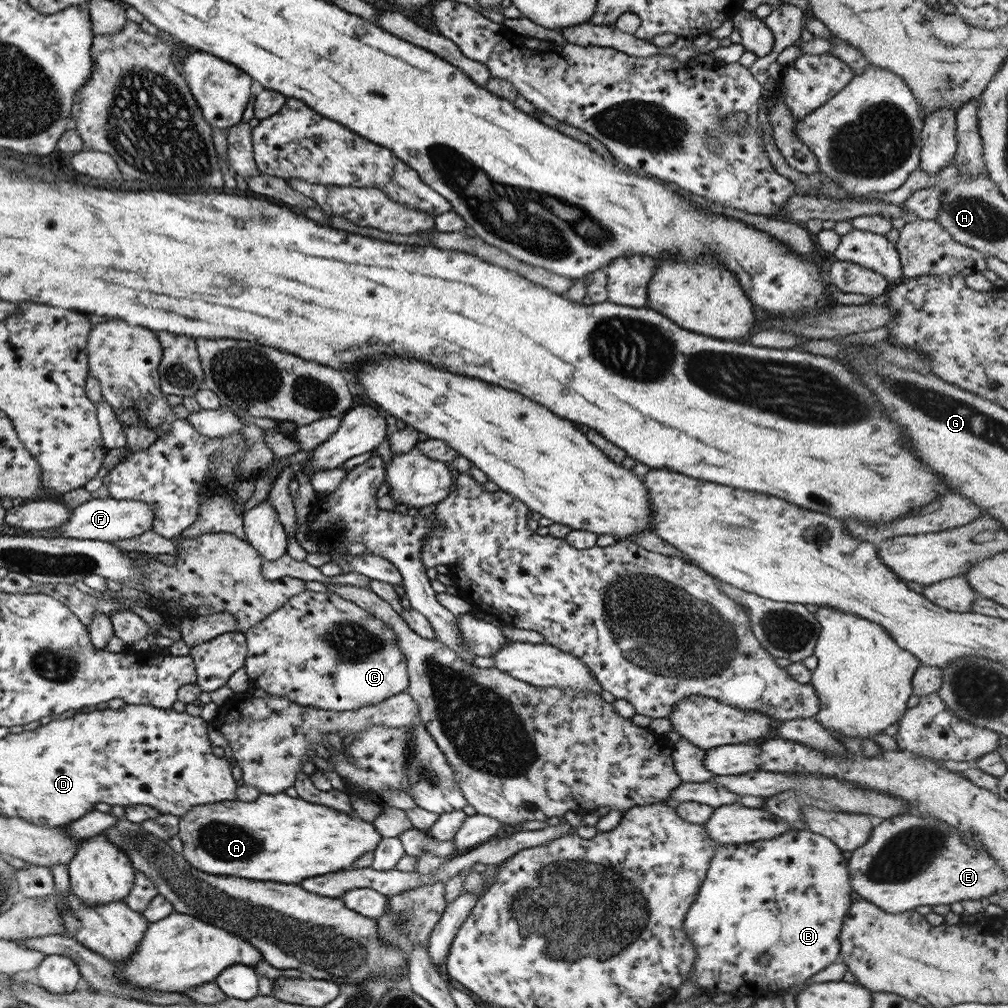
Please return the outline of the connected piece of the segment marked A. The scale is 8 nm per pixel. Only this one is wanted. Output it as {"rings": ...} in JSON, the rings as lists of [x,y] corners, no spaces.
{"rings":[[[284,792],[259,793],[257,798],[250,802],[235,799],[192,807],[192,810],[178,818],[177,835],[182,843],[181,856],[201,872],[251,880],[295,883],[327,872],[348,870],[359,856],[373,853],[383,838],[373,823],[363,821],[355,813],[349,815],[299,797],[292,798]]]}

